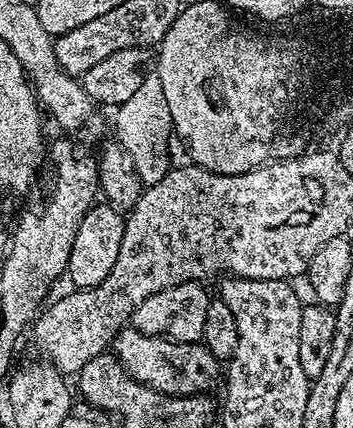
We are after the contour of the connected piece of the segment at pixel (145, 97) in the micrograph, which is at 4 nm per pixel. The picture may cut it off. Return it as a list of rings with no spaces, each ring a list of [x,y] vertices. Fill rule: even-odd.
[[[148,78],[144,85],[126,104],[115,107],[116,134],[118,142],[125,148],[143,185],[152,185],[162,180],[170,168],[168,144],[172,141],[172,116],[164,94],[160,90],[159,79]]]

